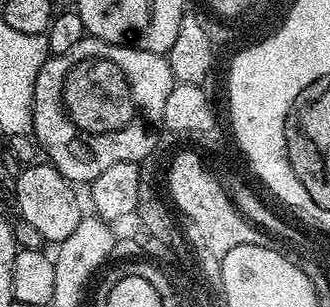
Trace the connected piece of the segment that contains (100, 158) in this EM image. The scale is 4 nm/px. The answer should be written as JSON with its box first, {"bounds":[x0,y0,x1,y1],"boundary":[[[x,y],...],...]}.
{"bounds":[31,36,176,184],"boundary":[[[85,36],[80,42],[73,44],[73,48],[69,48],[69,52],[51,54],[47,63],[41,68],[41,72],[37,72],[37,84],[33,88],[33,100],[31,101],[33,137],[38,149],[42,153],[43,150],[47,153],[46,161],[55,166],[57,172],[61,172],[61,176],[65,176],[72,184],[80,184],[79,182],[90,184],[97,176],[101,176],[101,172],[105,172],[105,168],[117,164],[117,160],[141,160],[142,158],[150,158],[156,153],[155,145],[159,142],[159,134],[161,135],[165,99],[168,98],[169,92],[176,85],[175,77],[171,75],[171,69],[164,55],[138,50],[135,46],[118,46],[112,42],[102,42],[100,38]]]}

